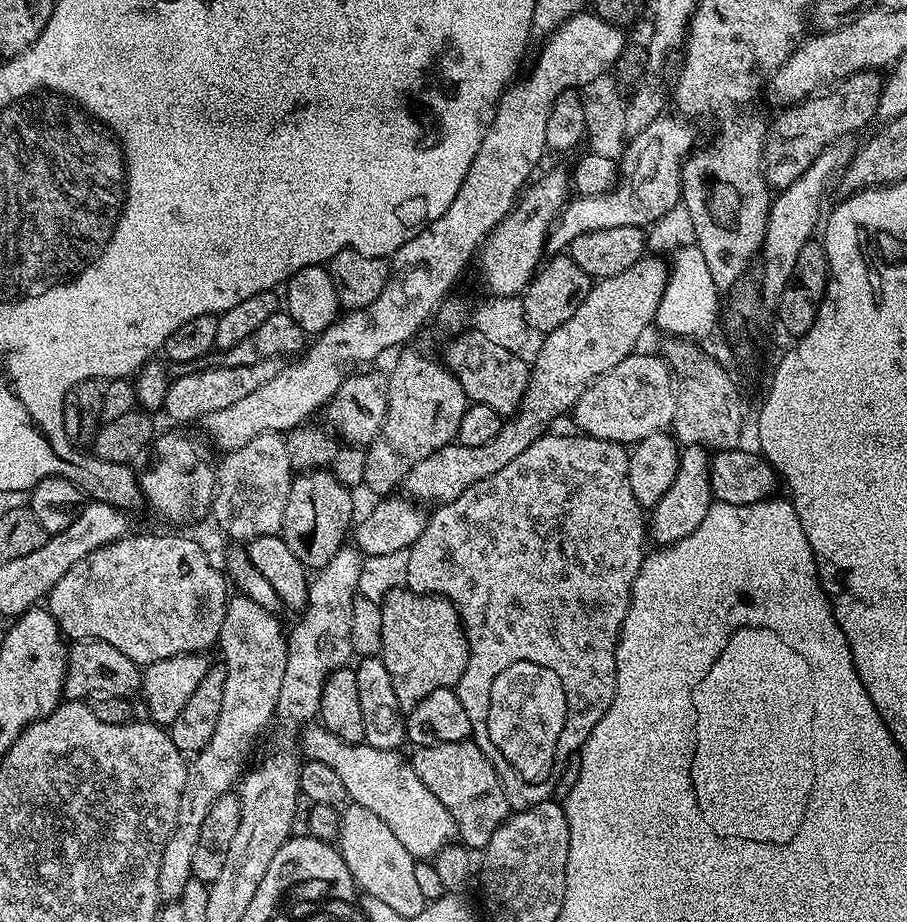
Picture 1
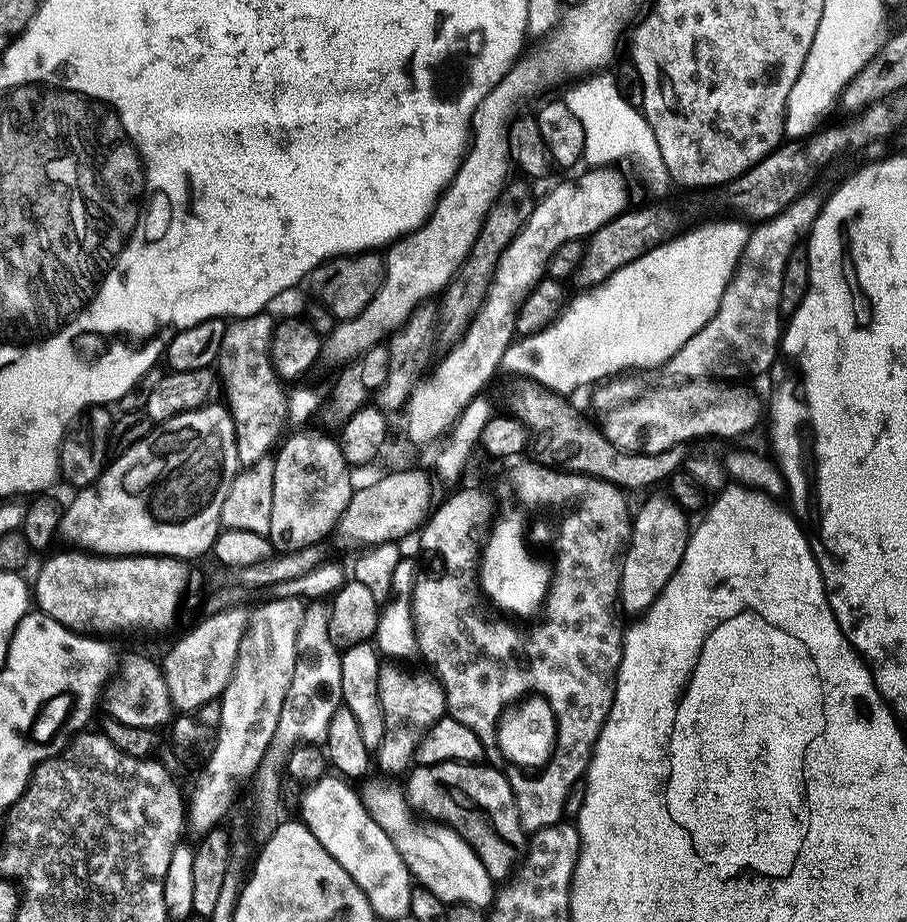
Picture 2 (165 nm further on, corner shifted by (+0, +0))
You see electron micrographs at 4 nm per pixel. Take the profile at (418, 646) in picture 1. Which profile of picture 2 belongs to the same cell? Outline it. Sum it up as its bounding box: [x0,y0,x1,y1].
[374,663,446,774]

